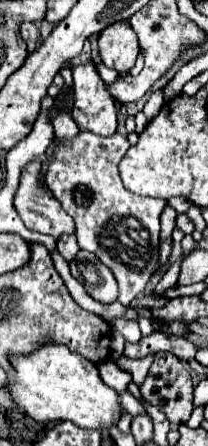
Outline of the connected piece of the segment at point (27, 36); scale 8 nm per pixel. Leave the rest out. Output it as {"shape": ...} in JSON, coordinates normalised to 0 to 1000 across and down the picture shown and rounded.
{"shape":[[[111,52],[101,56],[101,83],[130,96],[130,110],[159,114],[168,101],[188,96],[188,61],[178,61],[178,52]]]}

